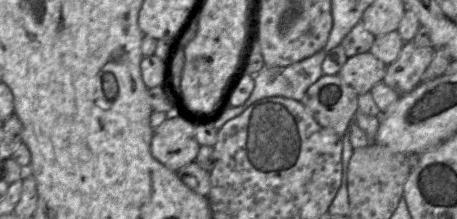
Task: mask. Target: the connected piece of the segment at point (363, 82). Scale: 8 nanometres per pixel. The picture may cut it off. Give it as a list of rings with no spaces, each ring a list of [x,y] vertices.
[[[370,52],[348,57],[339,76],[350,85],[357,94],[370,92],[372,87],[382,82],[387,65]]]

